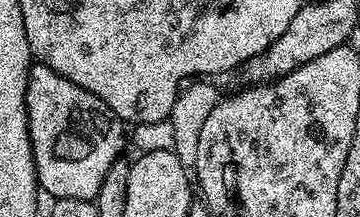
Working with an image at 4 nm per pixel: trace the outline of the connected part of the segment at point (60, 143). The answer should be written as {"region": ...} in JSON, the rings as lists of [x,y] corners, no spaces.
{"region":[[[38,62],[31,67],[26,87],[26,113],[28,114],[28,130],[32,142],[34,165],[38,175],[38,186],[50,198],[84,198],[93,200],[100,190],[100,182],[104,182],[104,174],[108,174],[108,166],[123,155],[122,128],[123,121],[96,94],[76,86],[68,78],[56,74],[44,63]]]}

